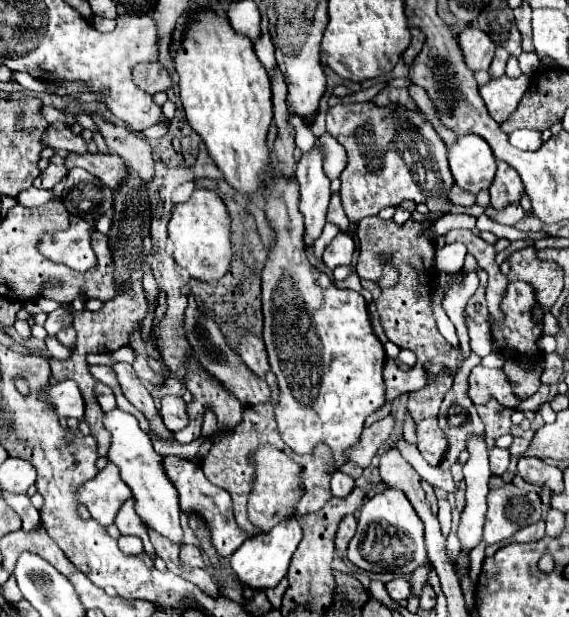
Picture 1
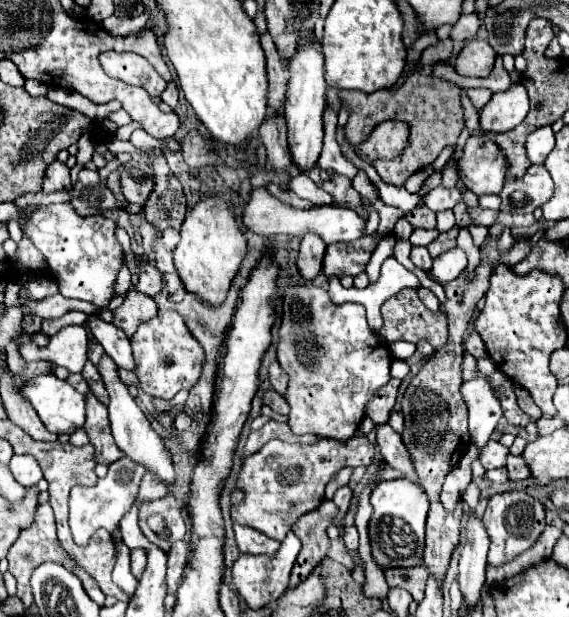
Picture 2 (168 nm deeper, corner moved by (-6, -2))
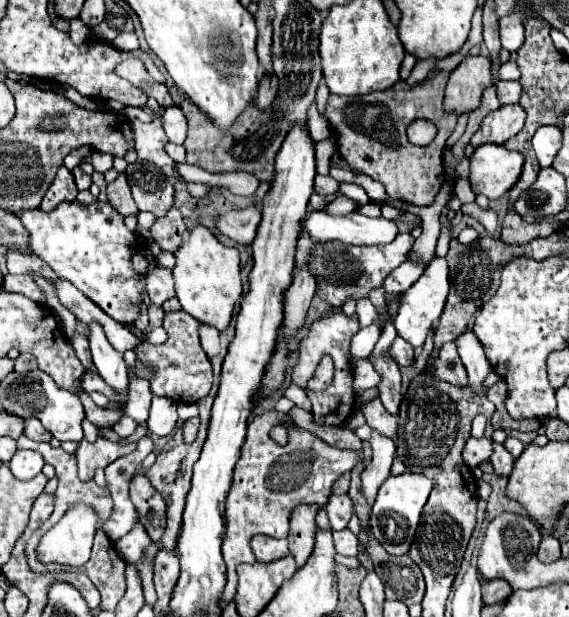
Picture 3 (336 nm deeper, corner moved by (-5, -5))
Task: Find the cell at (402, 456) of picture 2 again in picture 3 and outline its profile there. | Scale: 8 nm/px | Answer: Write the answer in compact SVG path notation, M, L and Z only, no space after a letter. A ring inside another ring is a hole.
M379 397L361 403L361 413L363 413L363 417L367 419L367 423L369 423L373 429L381 431L383 435L389 435L391 439L397 435L397 417L391 415L391 413L383 407L383 403L381 403Z

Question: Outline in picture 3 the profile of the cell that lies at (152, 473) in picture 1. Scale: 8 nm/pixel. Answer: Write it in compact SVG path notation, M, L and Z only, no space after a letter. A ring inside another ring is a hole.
M89 323L89 341L91 341L91 355L93 363L99 371L99 375L115 387L119 393L123 393L121 407L125 407L127 399L127 385L129 385L129 375L127 375L127 365L123 359L123 353L119 353L109 339L105 339L105 331L101 331L99 323Z

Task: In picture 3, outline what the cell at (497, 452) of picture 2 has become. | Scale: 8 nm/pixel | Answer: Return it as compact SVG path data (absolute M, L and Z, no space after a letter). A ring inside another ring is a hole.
M469 437L467 443L465 443L465 447L463 447L463 461L471 469L475 469L481 461L489 461L491 453L493 453L491 439L487 439L487 437L481 437L481 439Z

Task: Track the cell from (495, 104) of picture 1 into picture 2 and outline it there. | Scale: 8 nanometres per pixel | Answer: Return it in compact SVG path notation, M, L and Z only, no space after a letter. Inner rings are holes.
M510 73L514 84L504 92L494 92L490 102L480 112L480 126L484 132L506 132L518 126L528 114L528 94L520 84L521 75Z

